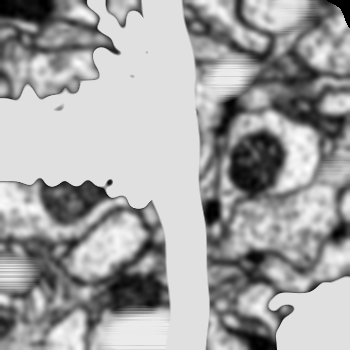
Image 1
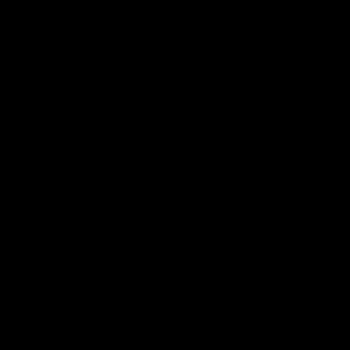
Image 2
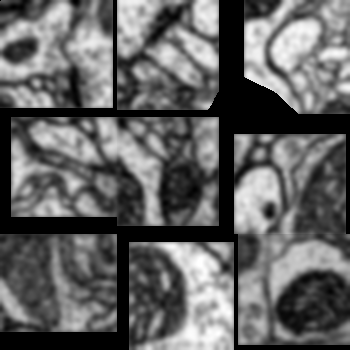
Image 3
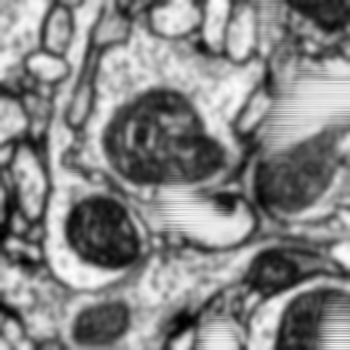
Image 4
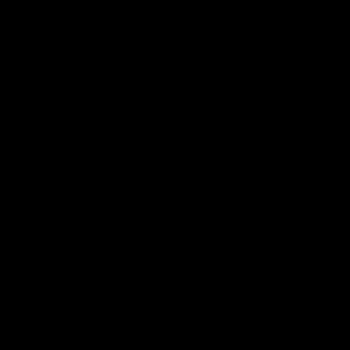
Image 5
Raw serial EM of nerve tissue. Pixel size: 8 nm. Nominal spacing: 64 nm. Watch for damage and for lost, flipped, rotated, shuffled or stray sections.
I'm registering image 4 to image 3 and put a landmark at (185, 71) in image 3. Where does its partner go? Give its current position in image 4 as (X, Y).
(244, 7)

